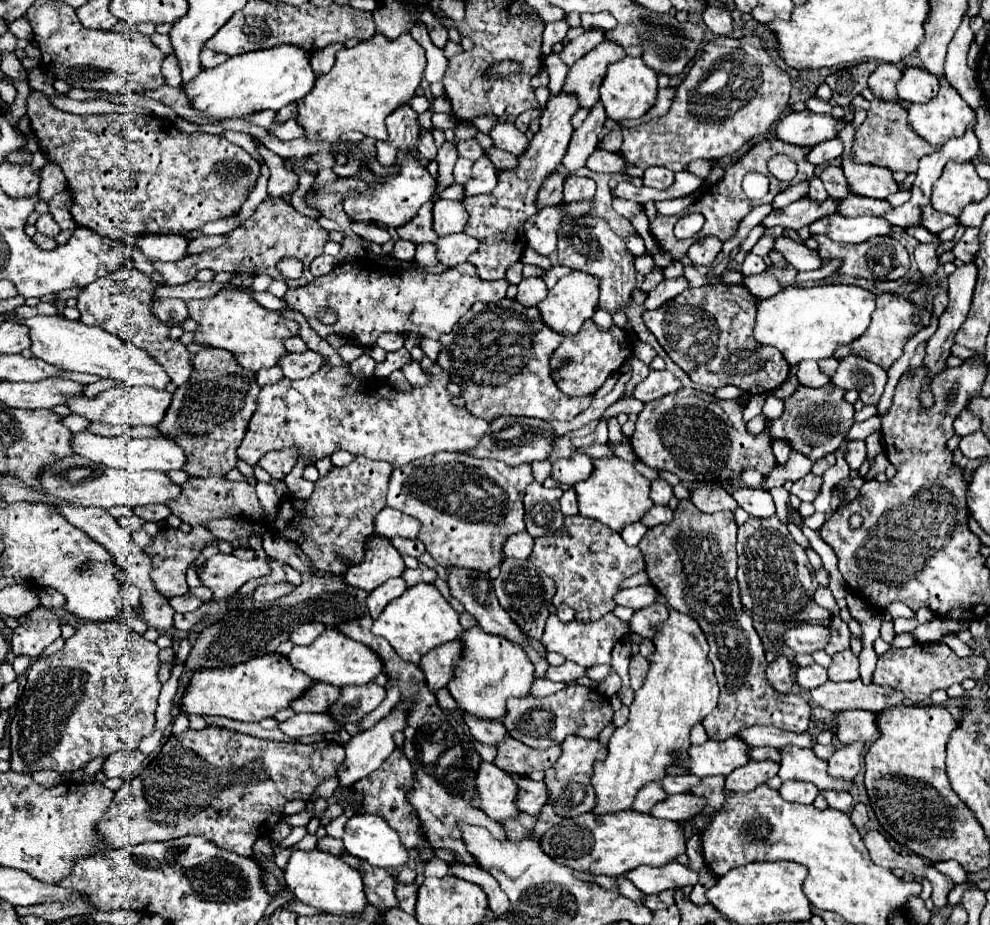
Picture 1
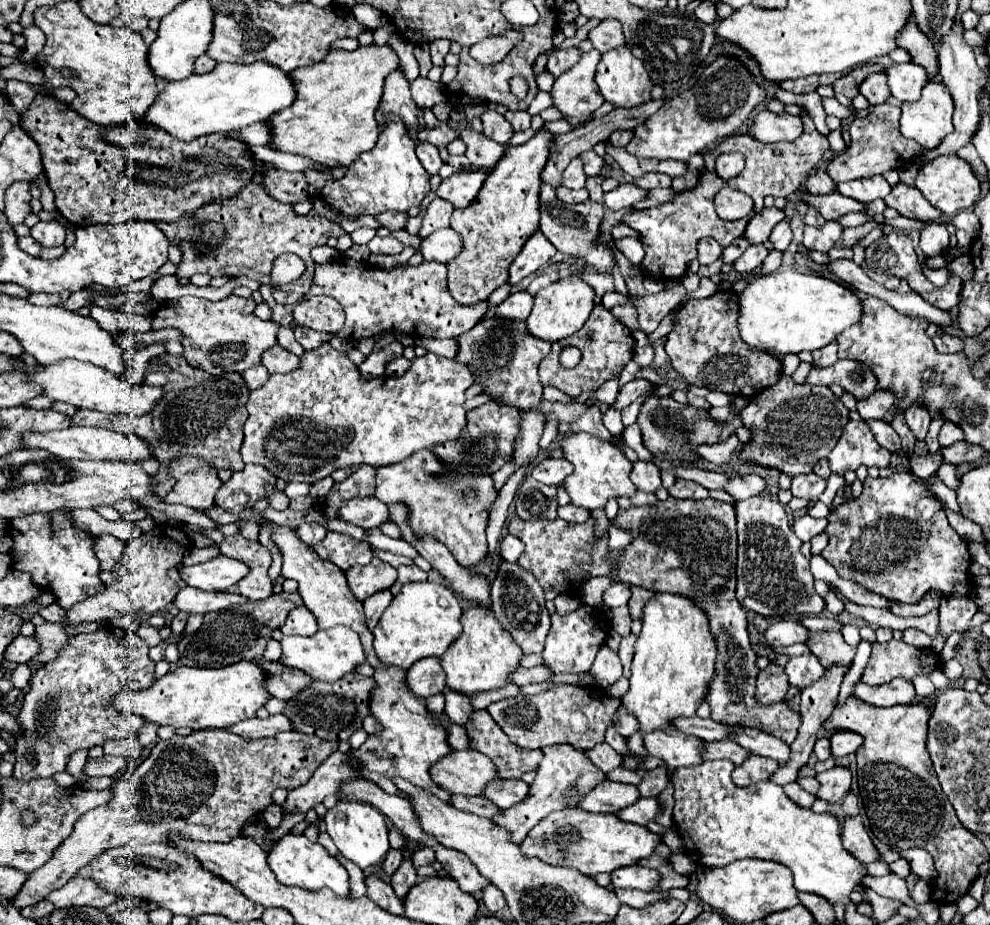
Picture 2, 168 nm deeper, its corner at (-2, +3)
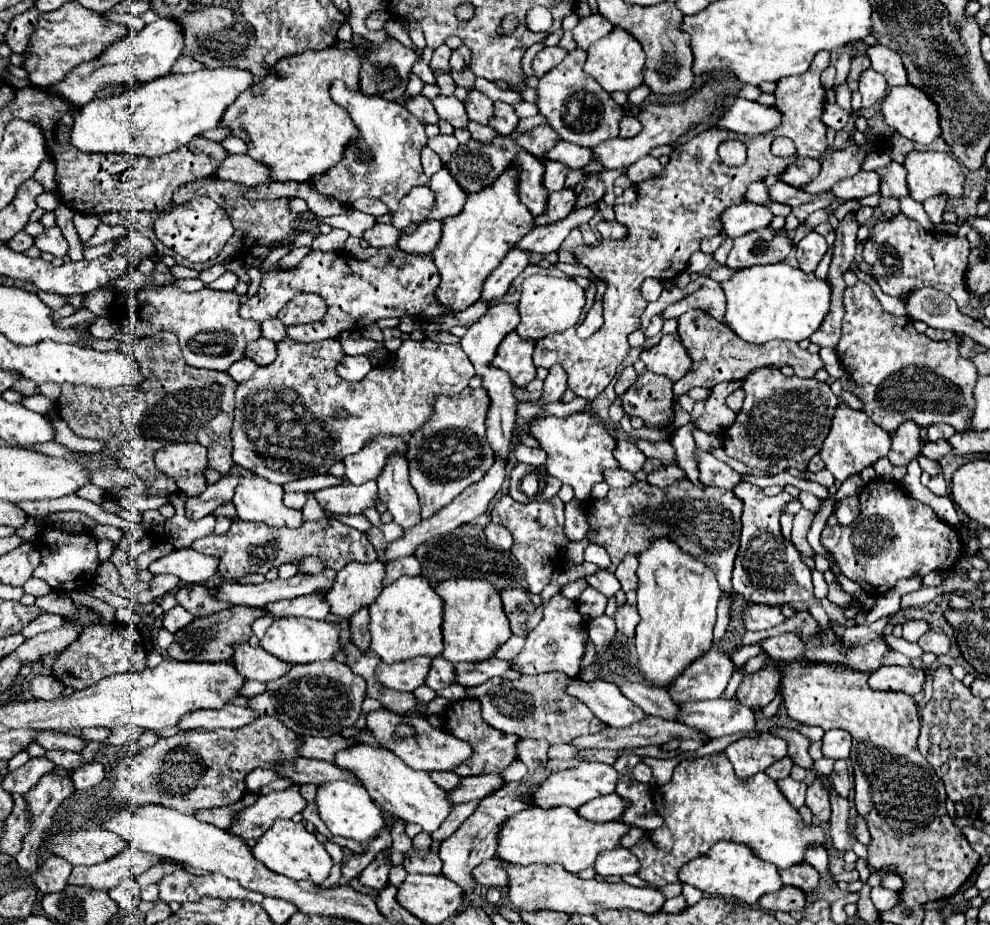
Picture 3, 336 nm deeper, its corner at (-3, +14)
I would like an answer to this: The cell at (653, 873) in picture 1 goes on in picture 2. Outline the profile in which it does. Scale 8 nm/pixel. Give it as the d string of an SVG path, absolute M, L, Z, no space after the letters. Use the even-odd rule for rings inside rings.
M631 864L625 868L617 868L617 872L611 872L611 884L615 888L653 890L659 886L659 874L657 870L643 868L639 864Z

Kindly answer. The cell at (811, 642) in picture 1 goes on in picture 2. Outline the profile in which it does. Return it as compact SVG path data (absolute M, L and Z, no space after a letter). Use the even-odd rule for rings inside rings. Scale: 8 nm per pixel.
M779 620L765 630L765 642L769 646L791 646L797 642L805 642L809 632L793 620Z

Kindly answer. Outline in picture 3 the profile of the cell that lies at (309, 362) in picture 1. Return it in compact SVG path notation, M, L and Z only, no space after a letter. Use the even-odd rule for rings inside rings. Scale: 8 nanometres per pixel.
M260 337L258 341L254 341L246 347L246 357L256 361L258 365L270 365L270 361L274 361L276 355L278 355L276 343L266 337Z

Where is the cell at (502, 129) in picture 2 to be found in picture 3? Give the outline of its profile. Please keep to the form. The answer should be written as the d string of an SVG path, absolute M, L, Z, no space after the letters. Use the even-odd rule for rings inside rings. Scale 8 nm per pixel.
M470 89L468 103L466 103L468 117L480 125L488 125L488 121L494 117L494 101L488 99L478 89Z

